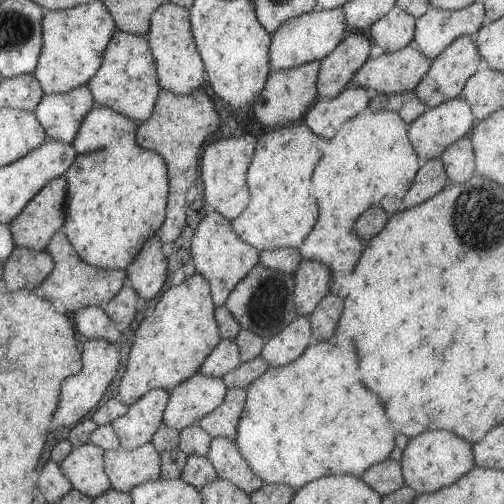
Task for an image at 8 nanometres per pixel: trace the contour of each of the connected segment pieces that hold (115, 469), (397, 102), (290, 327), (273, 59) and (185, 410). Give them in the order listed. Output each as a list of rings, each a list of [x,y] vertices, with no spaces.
[[[151,441],[133,450],[121,446],[105,450],[105,471],[110,479],[110,489],[122,493],[129,493],[141,483],[159,479],[160,464],[159,452]]]
[[[415,90],[398,95],[376,93],[369,99],[368,107],[373,112],[396,112],[407,126],[409,126],[412,120],[421,116],[427,109],[427,107],[417,98]]]
[[[296,315],[281,332],[266,340],[260,357],[269,367],[280,367],[294,361],[313,341],[308,317]]]
[[[341,7],[318,10],[284,20],[271,35],[268,48],[270,72],[290,69],[305,63],[320,61],[327,56],[348,31]]]
[[[197,371],[169,391],[162,422],[180,431],[219,406],[226,392],[222,377],[205,376]]]

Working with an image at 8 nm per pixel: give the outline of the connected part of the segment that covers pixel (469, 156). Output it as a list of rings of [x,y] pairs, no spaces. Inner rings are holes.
[[[465,137],[457,139],[440,154],[445,174],[453,183],[469,180],[474,172],[474,152],[470,140]]]

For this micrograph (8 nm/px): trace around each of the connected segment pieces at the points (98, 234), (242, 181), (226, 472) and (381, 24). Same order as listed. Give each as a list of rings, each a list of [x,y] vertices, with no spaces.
[[[95,105],[73,142],[80,154],[65,174],[70,188],[64,230],[82,259],[100,269],[125,271],[166,215],[165,161],[155,151],[141,148],[136,135],[133,119]]]
[[[247,134],[241,138],[222,138],[207,144],[201,156],[200,176],[207,208],[217,211],[229,222],[235,220],[250,201],[246,170],[252,159],[255,143],[255,138]]]
[[[212,437],[206,457],[216,470],[217,478],[234,484],[248,495],[261,488],[262,480],[243,460],[234,440]]]
[[[393,5],[385,16],[371,24],[369,36],[385,53],[399,50],[414,40],[415,19],[398,5]]]

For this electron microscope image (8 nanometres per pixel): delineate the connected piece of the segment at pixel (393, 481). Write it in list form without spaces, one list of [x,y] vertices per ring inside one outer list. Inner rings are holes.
[[[390,458],[370,466],[360,478],[381,496],[391,494],[404,485],[400,462]]]

